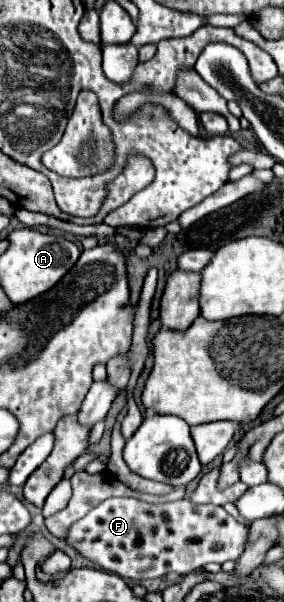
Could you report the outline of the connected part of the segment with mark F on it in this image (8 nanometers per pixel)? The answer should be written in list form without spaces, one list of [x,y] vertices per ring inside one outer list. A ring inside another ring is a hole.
[[[108,498],[96,508],[92,508],[92,512],[88,512],[82,520],[78,520],[70,528],[66,542],[72,544],[72,548],[80,556],[96,562],[100,568],[108,572],[114,572],[130,580],[146,580],[146,578],[160,578],[168,572],[184,576],[196,568],[202,568],[208,562],[222,564],[226,560],[236,560],[244,550],[246,534],[248,528],[236,522],[222,506],[214,504],[198,506],[192,504],[188,498],[164,504],[150,504],[136,498]]]

